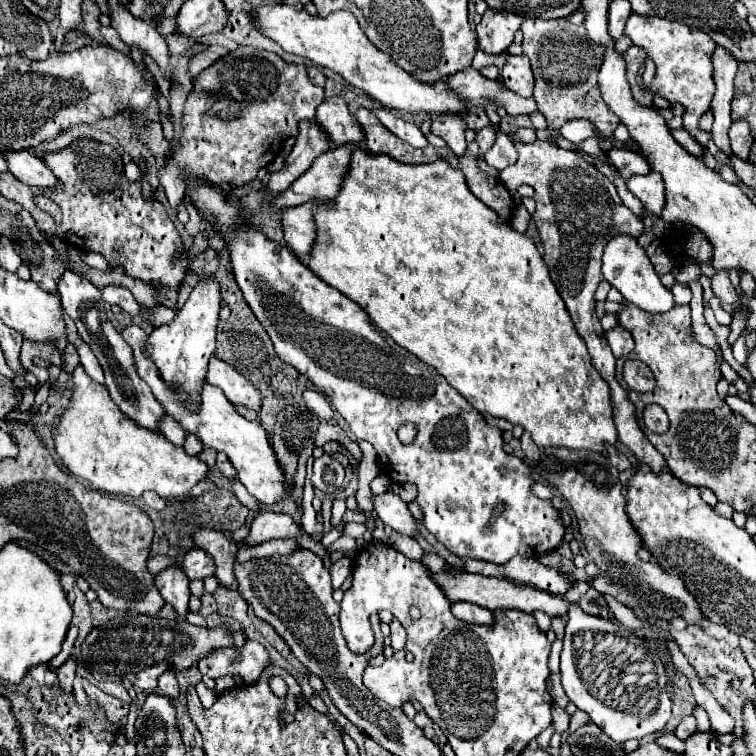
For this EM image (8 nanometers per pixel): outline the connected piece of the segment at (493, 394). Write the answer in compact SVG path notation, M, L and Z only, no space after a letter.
M362 146L352 150L352 158L348 164L348 174L336 194L336 198L314 198L316 204L314 224L316 224L316 242L312 246L312 254L308 256L308 268L318 274L326 284L340 290L344 296L360 304L372 322L386 332L398 346L414 354L418 360L434 366L450 386L454 386L480 414L490 414L496 418L504 418L514 426L520 424L526 432L532 434L532 440L538 446L566 446L572 450L594 450L606 456L606 444L616 444L618 430L612 420L612 402L610 388L600 378L598 370L590 364L584 340L576 334L574 324L568 316L568 310L550 280L548 266L544 264L536 244L526 234L520 234L510 228L510 224L502 222L496 212L492 212L484 202L480 202L474 194L470 194L466 186L466 178L460 170L450 168L444 160L436 160L432 164L402 164L384 154L368 154Z

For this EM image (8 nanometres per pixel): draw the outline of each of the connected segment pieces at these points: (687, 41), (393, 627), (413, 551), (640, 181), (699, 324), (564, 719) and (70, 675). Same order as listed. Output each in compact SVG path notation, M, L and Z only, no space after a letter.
M630 14L624 34L634 42L634 46L640 46L646 50L646 54L656 64L656 76L652 84L644 86L648 92L658 94L666 98L668 102L678 102L684 106L683 126L703 145L711 139L711 133L699 129L699 120L710 110L710 100L714 94L714 80L712 80L712 52L716 48L716 42L708 38L702 30L690 28L680 22L664 20L664 18L644 18L640 14Z
M392 619L390 623L390 636L391 636L391 646L395 650L401 650L404 648L407 641L407 633L404 627L396 620Z
M392 534L390 536L390 544L392 544L394 550L400 550L410 560L420 560L420 556L422 556L422 548L420 548L420 544L414 538L406 538L406 536Z
M650 172L646 176L632 176L628 190L646 206L648 212L660 216L664 210L664 180L660 174Z
M688 282L694 298L690 302L689 306L691 309L691 318L692 318L692 332L694 338L704 346L712 348L712 350L720 350L720 344L714 336L714 332L706 324L704 319L704 307L702 305L702 286L698 282Z
M560 706L552 708L552 726L558 734L568 730L568 720L570 720L570 716L564 712L564 708L560 708Z
M74 656L68 658L68 660L56 670L56 674L58 674L58 682L60 682L60 686L64 688L64 692L72 692L72 680L74 680L74 676L76 676L76 658L74 658Z

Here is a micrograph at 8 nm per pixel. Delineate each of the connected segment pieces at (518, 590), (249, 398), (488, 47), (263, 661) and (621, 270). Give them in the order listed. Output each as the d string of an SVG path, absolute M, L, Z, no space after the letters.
M442 570L442 572L432 574L432 578L444 590L446 598L450 598L450 602L472 602L472 604L478 604L478 606L488 608L492 612L514 608L514 610L534 614L534 610L542 610L550 618L554 618L554 616L568 614L568 606L570 606L562 596L552 596L552 594L540 592L532 586L518 586L518 584L512 584L510 580L506 580L506 578L494 578L494 576L484 576L484 574L468 574L468 572L460 572L460 570Z
M216 356L210 358L210 370L206 382L218 386L232 404L244 404L246 408L260 412L262 406L260 392L236 368L218 360Z
M488 8L482 14L482 22L476 26L480 50L486 54L502 54L514 42L514 32L520 28L522 18L508 14L506 10Z
M246 640L240 650L234 644L224 646L224 650L212 650L212 654L200 658L198 670L210 678L240 676L244 682L252 684L260 678L266 664L270 664L270 658L264 646L260 642Z
M616 234L616 238L612 238L612 242L608 242L608 246L604 248L602 274L610 282L610 286L614 286L628 302L636 304L638 308L642 308L646 312L660 314L674 306L674 298L672 298L670 290L666 290L662 286L660 276L656 274L644 248L638 244L636 238L628 236L628 234Z

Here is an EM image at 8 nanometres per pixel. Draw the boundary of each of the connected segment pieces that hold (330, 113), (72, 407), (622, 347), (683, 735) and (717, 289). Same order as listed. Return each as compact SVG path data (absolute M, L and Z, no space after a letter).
M342 96L326 98L316 110L316 120L330 134L330 138L336 146L364 144L364 130L356 122L356 118L354 118L354 126L352 126L352 116L350 116L350 110Z
M80 364L72 374L70 404L54 426L54 450L74 476L88 480L102 492L140 498L146 490L154 490L162 498L176 498L186 508L190 506L186 494L208 472L198 456L186 454L158 432L136 426L112 402L106 386L94 382Z
M620 326L608 330L604 336L606 336L606 342L608 342L608 346L612 348L612 354L614 354L616 358L628 356L630 350L634 348L634 342L632 342L630 334L628 334L624 328L620 330Z
M692 714L685 716L677 726L675 734L679 739L685 740L696 731L696 725L696 718Z
M722 268L720 272L716 272L716 276L712 278L712 292L716 298L720 298L720 302L728 304L728 302L736 302L738 294L736 294L736 286L730 282L728 270Z

